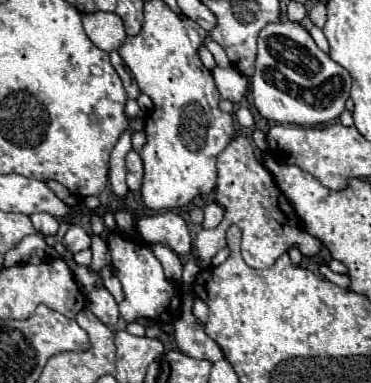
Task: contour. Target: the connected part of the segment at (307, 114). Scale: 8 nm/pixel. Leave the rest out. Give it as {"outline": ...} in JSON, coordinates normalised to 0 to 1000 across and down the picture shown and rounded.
{"outline":[[[790,55],[725,60],[693,102],[693,164],[677,201],[682,274],[725,316],[779,326],[865,326],[930,290],[946,196],[865,133],[844,97]]]}

